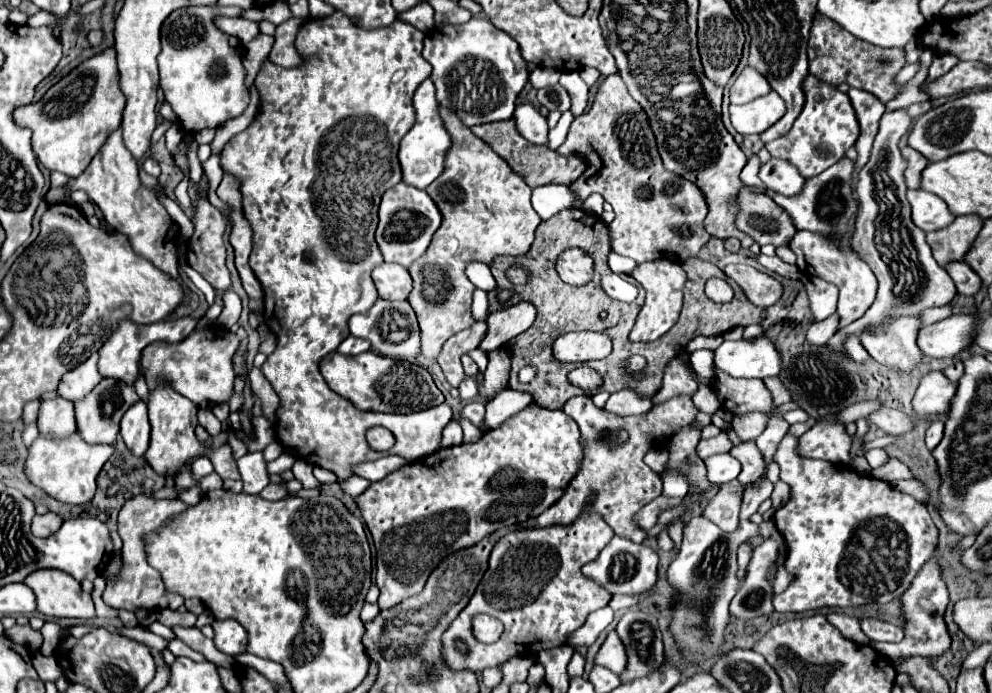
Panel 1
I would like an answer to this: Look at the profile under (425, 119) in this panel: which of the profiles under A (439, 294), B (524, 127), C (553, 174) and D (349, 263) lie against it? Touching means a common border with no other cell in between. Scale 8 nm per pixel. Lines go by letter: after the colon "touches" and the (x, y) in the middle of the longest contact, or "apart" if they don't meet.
A: touches (449, 147)
B: apart
C: apart
D: touches (409, 129)

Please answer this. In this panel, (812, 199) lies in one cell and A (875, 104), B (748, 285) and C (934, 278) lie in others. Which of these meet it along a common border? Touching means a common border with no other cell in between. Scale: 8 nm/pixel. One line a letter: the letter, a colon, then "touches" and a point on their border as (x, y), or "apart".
A: touches (853, 170)
B: apart
C: touches (857, 209)

